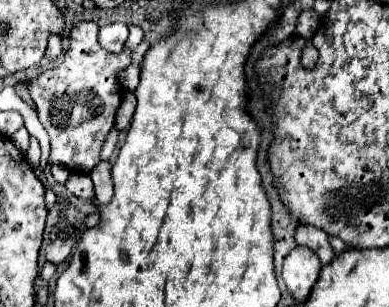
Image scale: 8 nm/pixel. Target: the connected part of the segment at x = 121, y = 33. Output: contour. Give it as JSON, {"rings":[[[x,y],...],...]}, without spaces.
{"rings":[[[110,23],[100,27],[98,41],[100,45],[110,53],[120,53],[124,47],[124,41],[128,37],[128,25],[126,23]]]}

